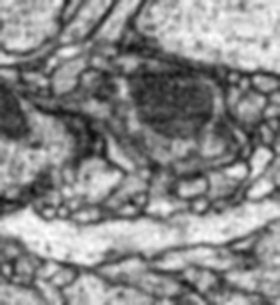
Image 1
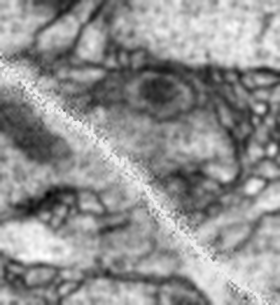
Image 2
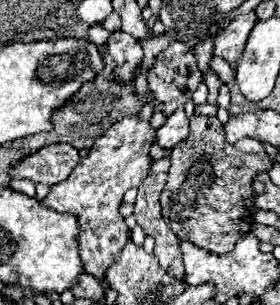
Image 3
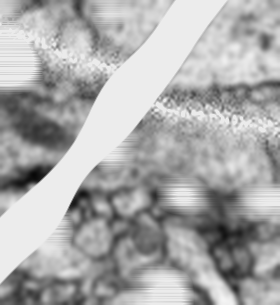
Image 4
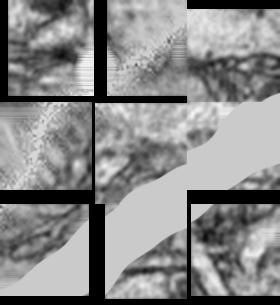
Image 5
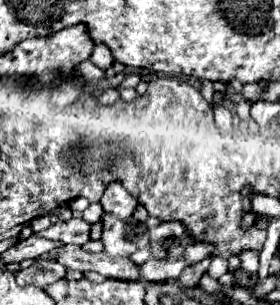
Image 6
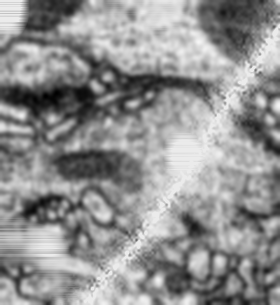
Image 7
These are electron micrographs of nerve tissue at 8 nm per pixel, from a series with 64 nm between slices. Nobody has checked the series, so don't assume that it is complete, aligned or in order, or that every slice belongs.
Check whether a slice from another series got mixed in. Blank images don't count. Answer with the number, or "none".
3

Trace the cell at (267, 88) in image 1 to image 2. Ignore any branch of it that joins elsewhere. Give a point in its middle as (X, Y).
(256, 79)

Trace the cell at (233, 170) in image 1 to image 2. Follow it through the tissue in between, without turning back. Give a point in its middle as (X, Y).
(225, 174)

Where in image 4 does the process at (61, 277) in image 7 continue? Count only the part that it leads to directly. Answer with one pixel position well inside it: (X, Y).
(64, 292)

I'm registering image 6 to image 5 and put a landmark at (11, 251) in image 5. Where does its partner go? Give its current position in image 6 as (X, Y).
(16, 276)

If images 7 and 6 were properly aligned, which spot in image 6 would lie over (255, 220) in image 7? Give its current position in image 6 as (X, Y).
(262, 221)

